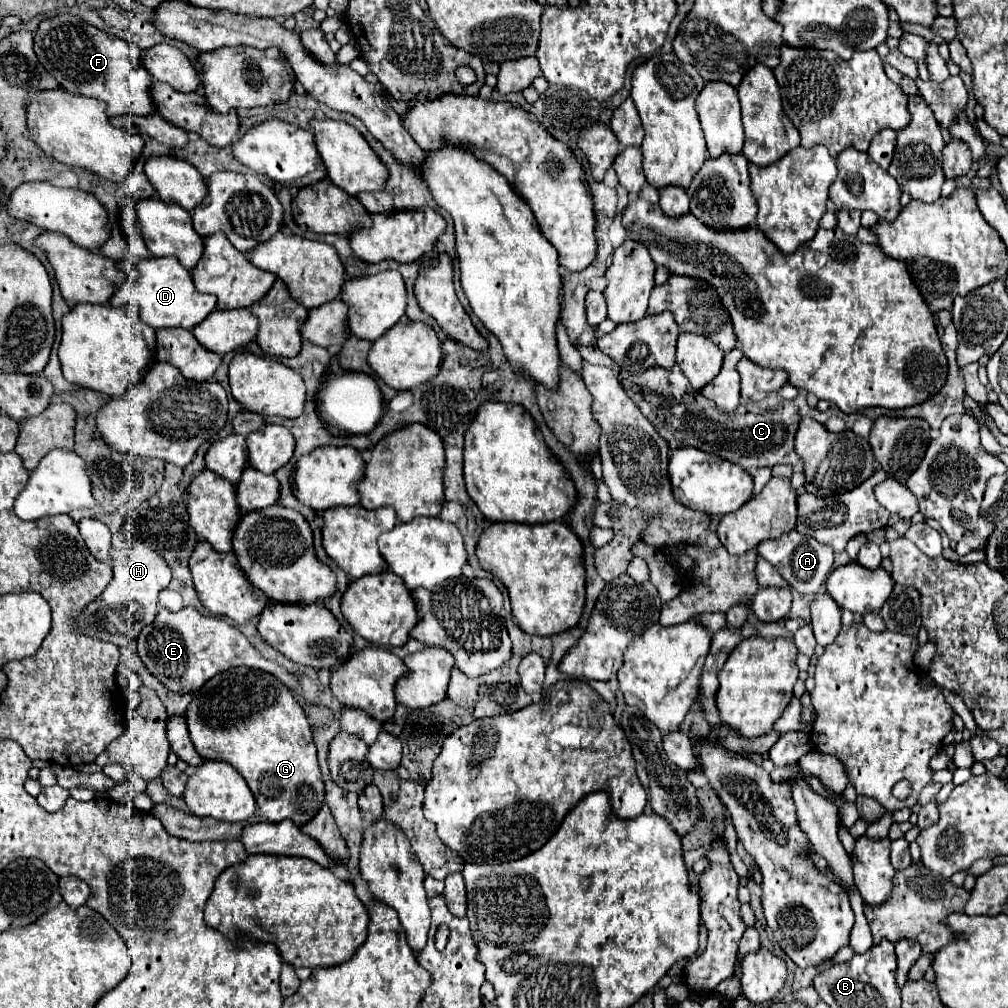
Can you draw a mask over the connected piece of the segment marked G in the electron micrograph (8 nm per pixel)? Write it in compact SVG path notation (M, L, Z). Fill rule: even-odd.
M233 667L215 675L193 695L185 717L197 753L207 761L225 761L233 765L253 791L255 801L259 803L257 809L265 821L279 823L283 819L291 819L297 827L301 827L319 813L325 799L325 783L317 765L311 725L293 693L271 673L249 667Z

